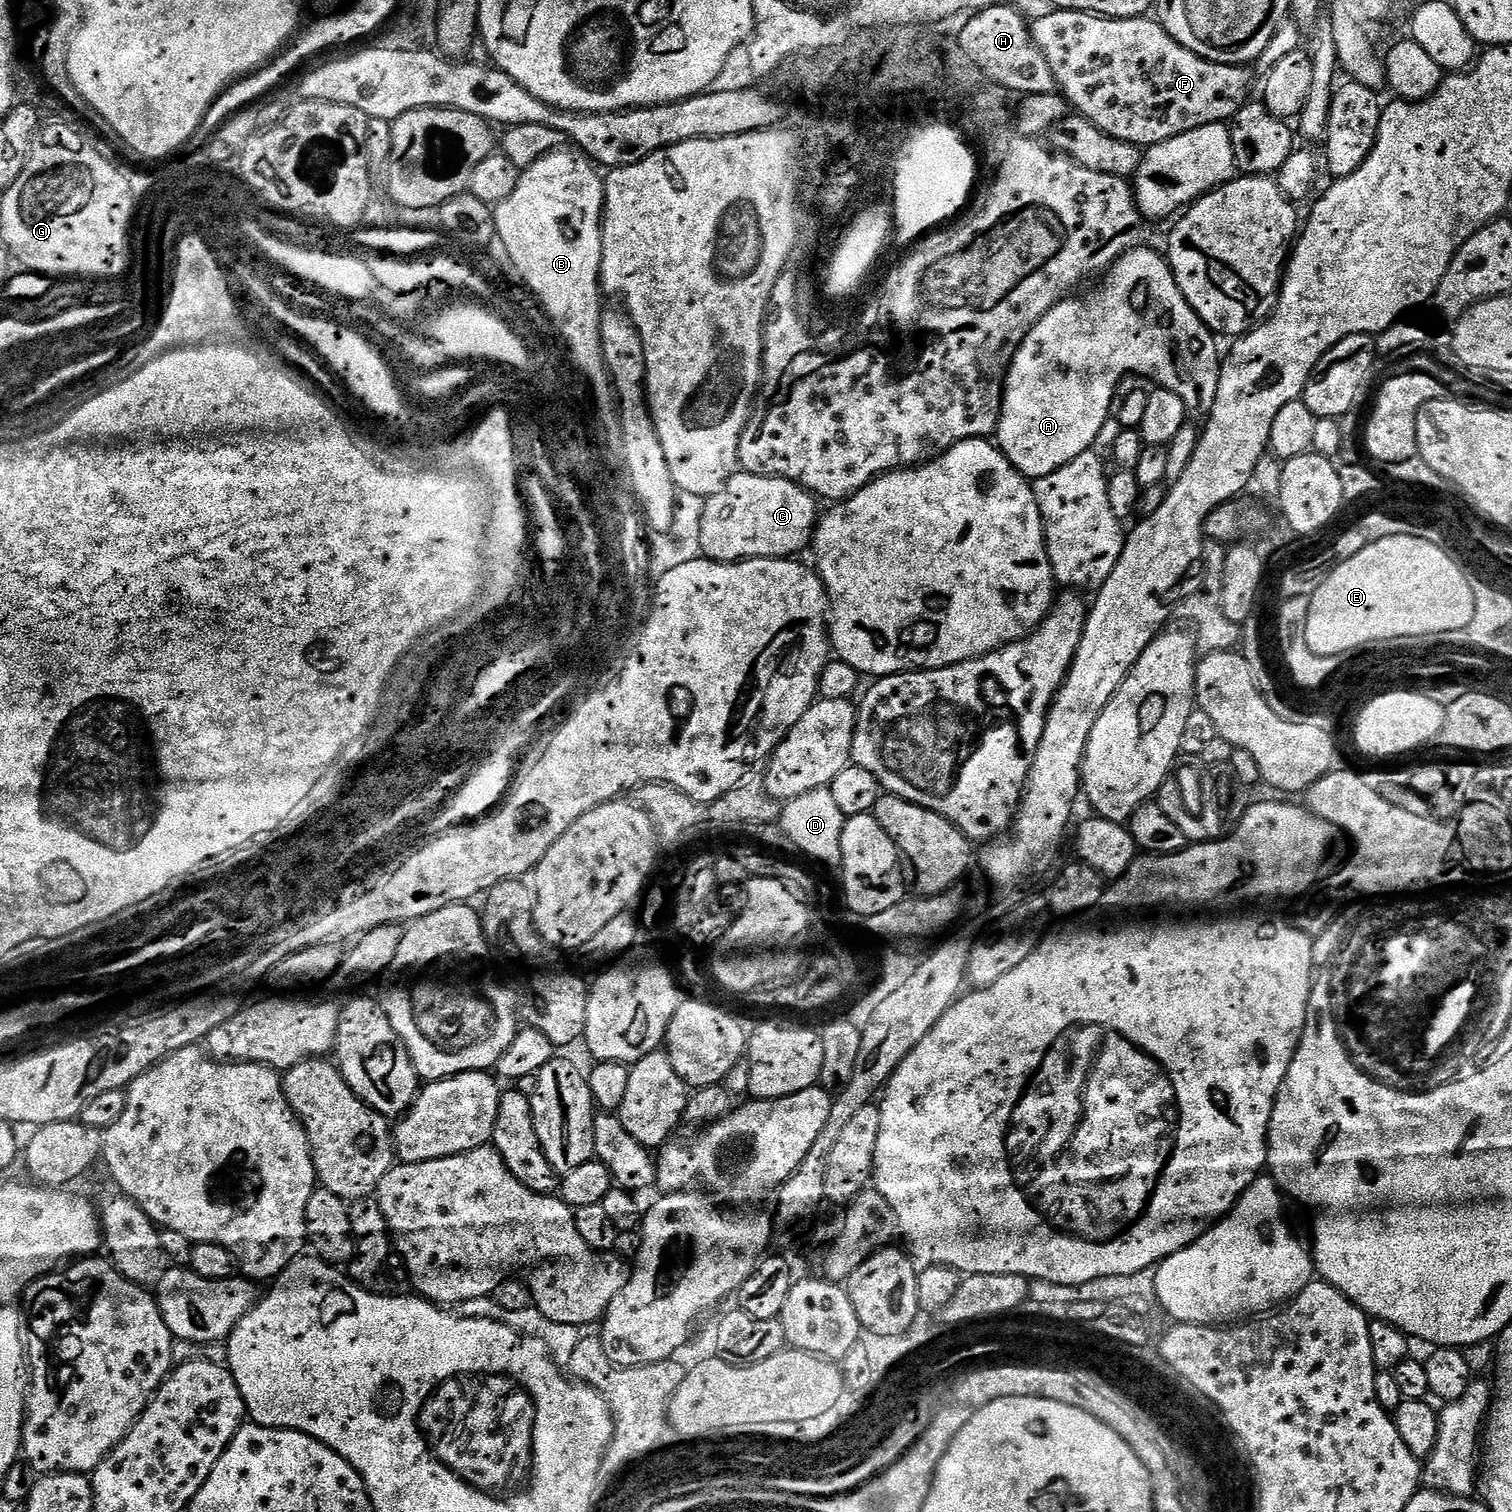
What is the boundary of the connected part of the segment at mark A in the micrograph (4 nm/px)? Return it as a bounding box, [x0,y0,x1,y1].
[994,246,1222,480]

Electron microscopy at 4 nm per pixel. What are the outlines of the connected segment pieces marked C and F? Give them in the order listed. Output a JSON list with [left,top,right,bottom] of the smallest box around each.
[[701,470,818,564],[1030,8,1253,146]]

